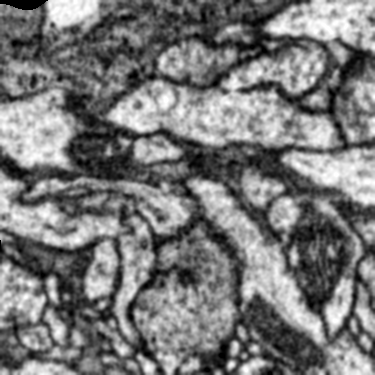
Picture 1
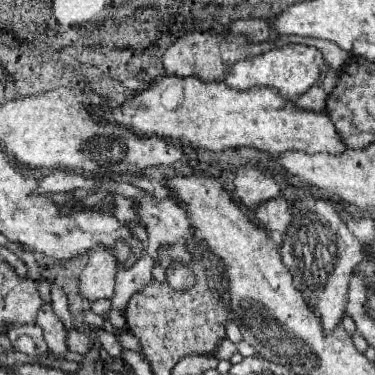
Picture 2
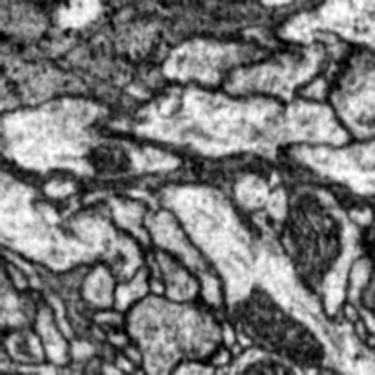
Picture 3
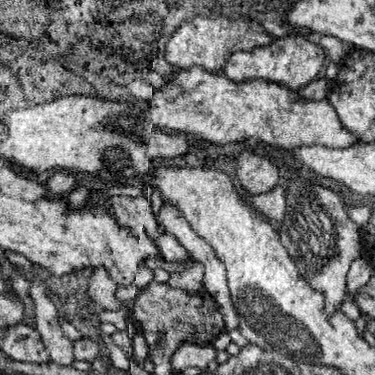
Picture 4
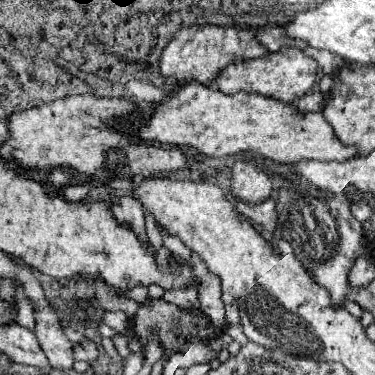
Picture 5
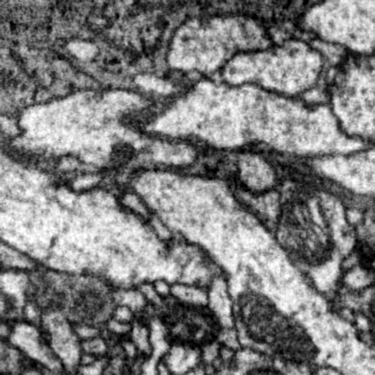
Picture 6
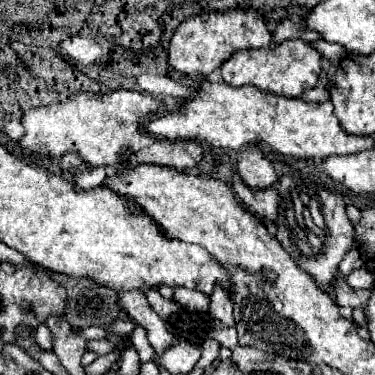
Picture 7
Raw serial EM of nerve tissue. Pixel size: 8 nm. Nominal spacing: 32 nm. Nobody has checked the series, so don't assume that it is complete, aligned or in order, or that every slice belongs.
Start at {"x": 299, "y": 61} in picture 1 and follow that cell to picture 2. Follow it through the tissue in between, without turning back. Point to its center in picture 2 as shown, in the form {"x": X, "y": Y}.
{"x": 292, "y": 70}

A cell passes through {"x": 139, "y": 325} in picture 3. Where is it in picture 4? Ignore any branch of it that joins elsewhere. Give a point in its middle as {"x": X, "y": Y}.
{"x": 181, "y": 317}

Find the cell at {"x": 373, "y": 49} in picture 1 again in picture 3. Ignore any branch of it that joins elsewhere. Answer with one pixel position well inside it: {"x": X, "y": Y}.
{"x": 371, "y": 11}

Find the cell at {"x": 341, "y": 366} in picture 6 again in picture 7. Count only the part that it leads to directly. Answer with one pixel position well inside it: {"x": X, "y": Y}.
{"x": 293, "y": 318}

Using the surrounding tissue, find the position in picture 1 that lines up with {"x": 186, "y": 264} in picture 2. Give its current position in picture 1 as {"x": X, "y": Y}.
{"x": 192, "y": 261}

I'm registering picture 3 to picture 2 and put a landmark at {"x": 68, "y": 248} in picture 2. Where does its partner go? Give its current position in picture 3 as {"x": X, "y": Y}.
{"x": 66, "y": 256}

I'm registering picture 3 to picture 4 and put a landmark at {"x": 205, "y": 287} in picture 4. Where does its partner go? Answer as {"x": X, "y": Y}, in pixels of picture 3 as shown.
{"x": 202, "y": 302}

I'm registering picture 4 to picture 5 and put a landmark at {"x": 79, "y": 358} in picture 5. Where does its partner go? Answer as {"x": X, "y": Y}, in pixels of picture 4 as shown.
{"x": 83, "y": 358}

